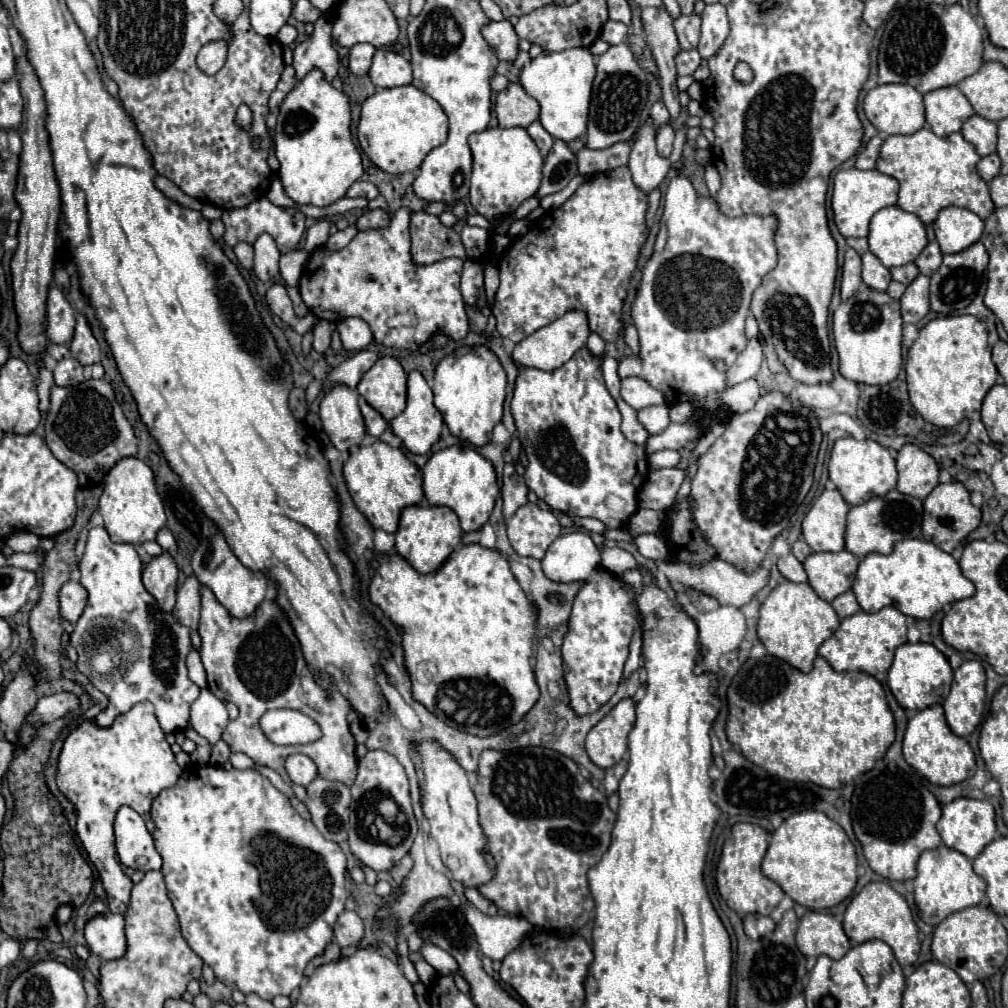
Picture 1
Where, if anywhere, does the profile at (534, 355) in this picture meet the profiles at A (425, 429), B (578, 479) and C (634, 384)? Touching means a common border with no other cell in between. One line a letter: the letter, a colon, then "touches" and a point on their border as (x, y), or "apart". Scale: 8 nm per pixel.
A: apart
B: touches (554, 368)
C: apart

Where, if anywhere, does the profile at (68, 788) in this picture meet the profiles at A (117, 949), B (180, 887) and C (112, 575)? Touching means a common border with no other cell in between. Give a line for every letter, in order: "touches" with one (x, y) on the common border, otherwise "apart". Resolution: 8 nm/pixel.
A: touches (116, 913)
B: touches (162, 790)
C: touches (128, 710)

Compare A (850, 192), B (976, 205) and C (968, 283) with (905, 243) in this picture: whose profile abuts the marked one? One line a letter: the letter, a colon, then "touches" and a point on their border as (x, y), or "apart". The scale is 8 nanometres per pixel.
A: touches (874, 214)
B: touches (912, 212)
C: apart

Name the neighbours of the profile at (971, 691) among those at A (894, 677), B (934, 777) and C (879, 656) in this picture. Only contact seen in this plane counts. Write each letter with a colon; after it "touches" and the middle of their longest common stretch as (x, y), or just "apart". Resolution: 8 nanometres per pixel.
A: touches (950, 687)
B: touches (949, 725)
C: apart

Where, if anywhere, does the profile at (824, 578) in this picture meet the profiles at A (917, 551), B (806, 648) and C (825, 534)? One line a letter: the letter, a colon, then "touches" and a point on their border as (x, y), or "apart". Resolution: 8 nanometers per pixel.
A: touches (855, 573)
B: touches (817, 593)
C: touches (829, 551)

